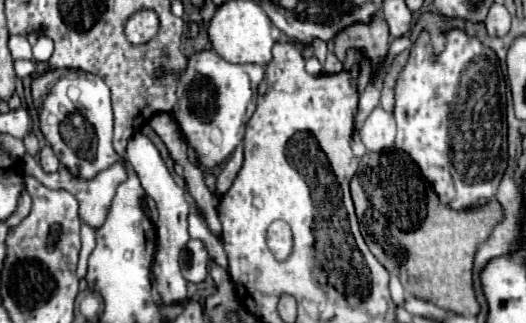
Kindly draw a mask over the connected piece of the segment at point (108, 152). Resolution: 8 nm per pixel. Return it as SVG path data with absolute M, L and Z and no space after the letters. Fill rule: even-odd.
M48 62L36 63L36 75L32 77L32 97L34 97L34 105L40 111L40 129L44 133L44 137L50 141L52 149L56 151L58 159L62 161L64 167L68 167L72 173L90 179L94 177L98 171L108 169L112 163L116 163L120 159L120 155L116 155L114 147L112 147L112 129L114 129L114 121L112 121L112 103L110 103L110 89L108 85L90 73L80 73L74 69L48 69ZM70 109L78 109L86 121L90 121L90 125L94 125L96 133L98 133L98 157L94 157L94 161L82 161L82 157L74 157L74 153L70 153L70 149L66 149L66 145L62 145L62 137L58 137L58 121L62 121L62 117L66 117L66 113L70 113Z

